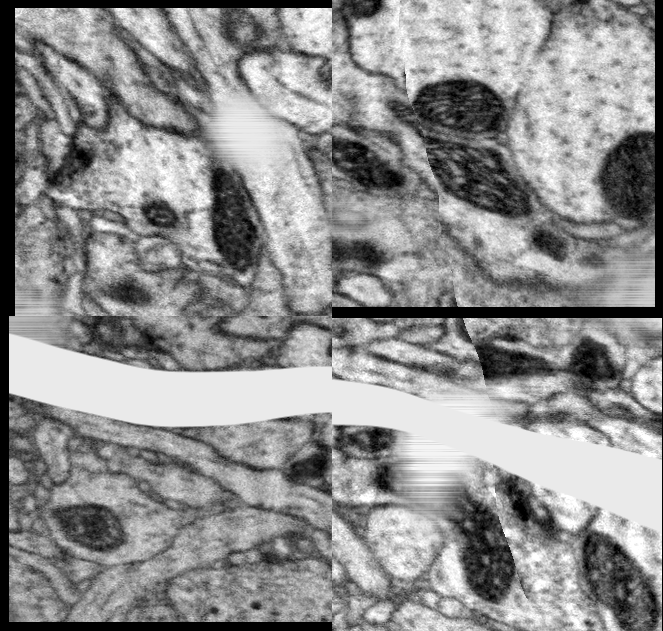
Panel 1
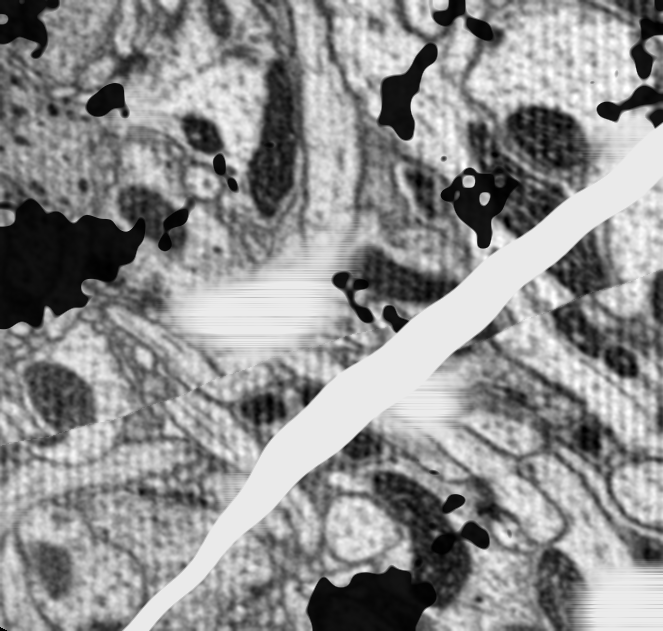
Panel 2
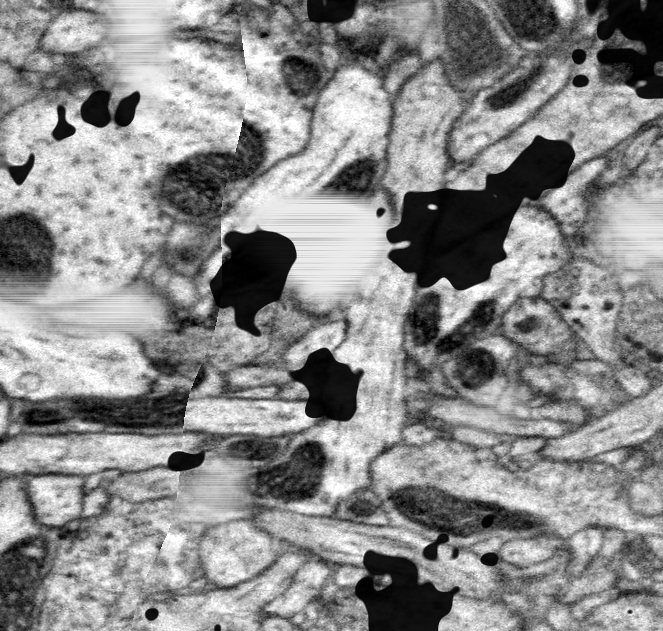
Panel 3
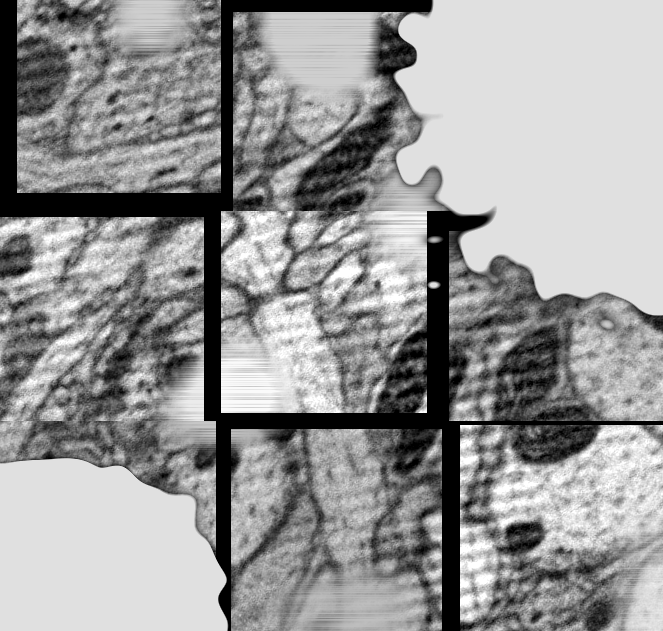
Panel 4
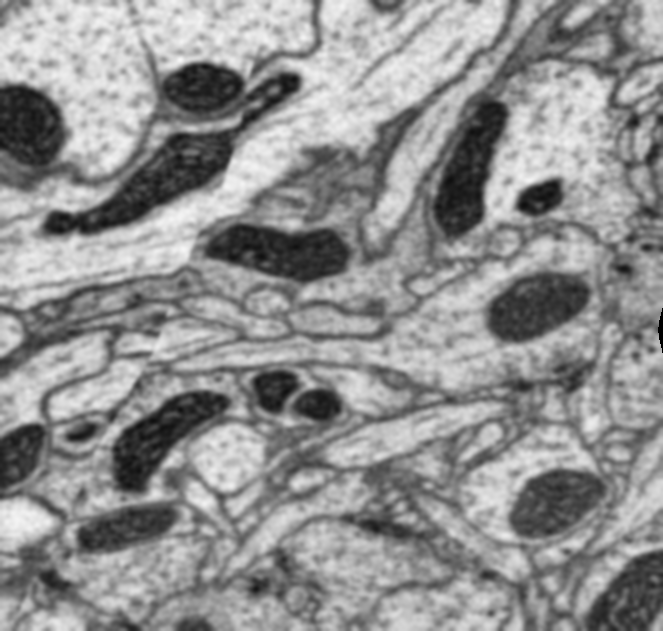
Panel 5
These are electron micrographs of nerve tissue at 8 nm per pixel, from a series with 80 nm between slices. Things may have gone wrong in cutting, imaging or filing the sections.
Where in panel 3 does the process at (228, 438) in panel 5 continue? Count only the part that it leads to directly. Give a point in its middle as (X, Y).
(233, 553)

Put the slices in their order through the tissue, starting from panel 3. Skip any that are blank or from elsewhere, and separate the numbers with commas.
3, 4, 1, 2, 5

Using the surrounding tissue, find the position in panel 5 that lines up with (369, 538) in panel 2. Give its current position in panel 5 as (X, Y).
(209, 465)

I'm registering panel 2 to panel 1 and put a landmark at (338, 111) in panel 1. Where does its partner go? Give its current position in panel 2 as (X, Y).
(432, 131)

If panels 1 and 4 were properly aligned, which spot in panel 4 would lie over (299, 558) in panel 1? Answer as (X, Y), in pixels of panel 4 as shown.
(207, 110)

